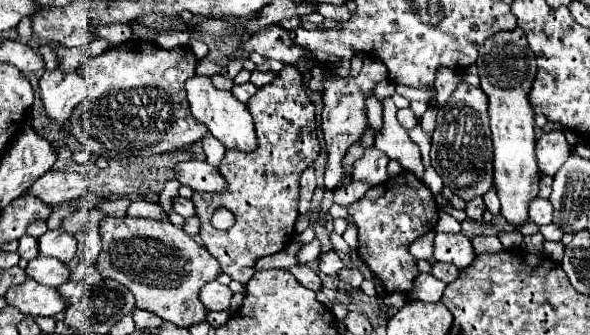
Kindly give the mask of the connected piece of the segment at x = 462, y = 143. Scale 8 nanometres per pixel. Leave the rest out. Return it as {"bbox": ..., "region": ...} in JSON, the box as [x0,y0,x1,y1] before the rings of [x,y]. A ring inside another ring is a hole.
{"bbox":[409,82,493,200],"region":[[[459,82],[449,102],[437,112],[437,128],[433,132],[433,142],[425,136],[421,126],[409,130],[409,138],[423,152],[423,162],[427,172],[422,180],[432,194],[439,193],[445,184],[447,188],[453,190],[455,196],[463,200],[465,198],[473,200],[475,196],[483,196],[493,186],[493,142],[491,142],[487,108],[489,108],[489,98],[481,88],[471,86],[467,82]],[[429,148],[431,148],[431,159]]]}

